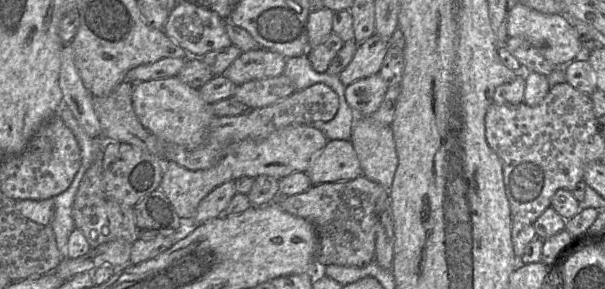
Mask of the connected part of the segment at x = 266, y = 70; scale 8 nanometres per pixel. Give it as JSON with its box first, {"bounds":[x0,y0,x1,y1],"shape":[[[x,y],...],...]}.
{"bounds":[222,47,286,84],"shape":[[[259,47],[242,52],[222,75],[234,84],[279,76],[285,68],[286,58],[279,53]]]}

